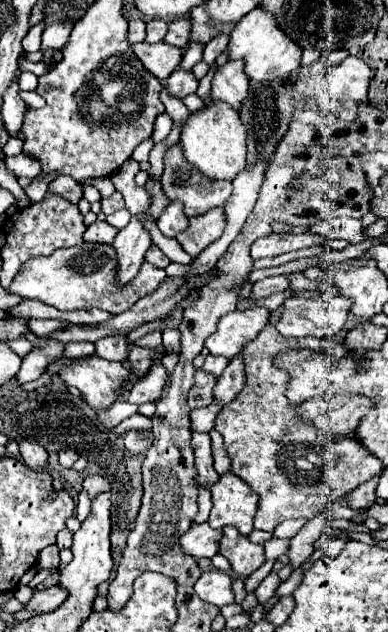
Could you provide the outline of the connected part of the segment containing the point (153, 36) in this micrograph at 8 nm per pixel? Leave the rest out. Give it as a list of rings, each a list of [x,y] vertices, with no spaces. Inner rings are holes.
[[[151,19],[151,21],[147,21],[147,37],[145,37],[147,43],[159,43],[159,41],[163,41],[165,33],[167,33],[167,21],[163,21],[163,19]]]

